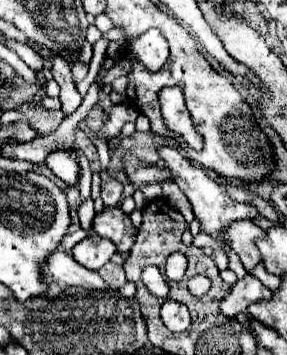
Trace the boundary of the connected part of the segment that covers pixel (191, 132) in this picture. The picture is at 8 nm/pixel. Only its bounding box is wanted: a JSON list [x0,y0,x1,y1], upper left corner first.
[159,87,203,151]

